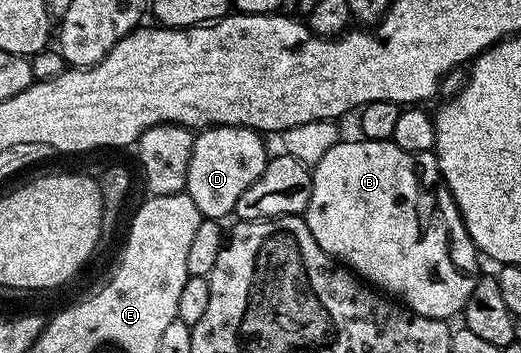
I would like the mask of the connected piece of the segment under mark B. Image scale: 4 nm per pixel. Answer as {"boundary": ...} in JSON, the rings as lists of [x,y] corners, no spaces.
{"boundary":[[[341,140],[318,160],[312,175],[312,195],[308,201],[306,211],[306,221],[314,240],[325,250],[331,258],[348,267],[355,272],[365,283],[371,284],[377,291],[399,300],[408,309],[416,314],[421,314],[427,318],[442,318],[452,320],[452,317],[463,315],[464,307],[468,305],[470,296],[474,292],[478,281],[476,274],[476,258],[478,251],[476,245],[470,240],[468,230],[464,227],[464,221],[460,215],[460,210],[456,206],[456,201],[452,199],[452,194],[444,184],[443,178],[440,177],[440,165],[436,163],[435,153],[425,152],[423,154],[411,154],[402,148],[398,148],[395,142],[379,142],[378,140],[359,140],[360,142],[347,142]]]}

